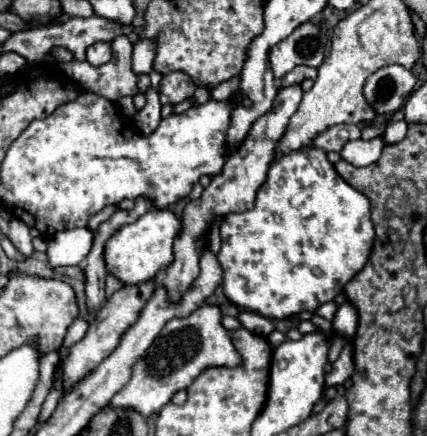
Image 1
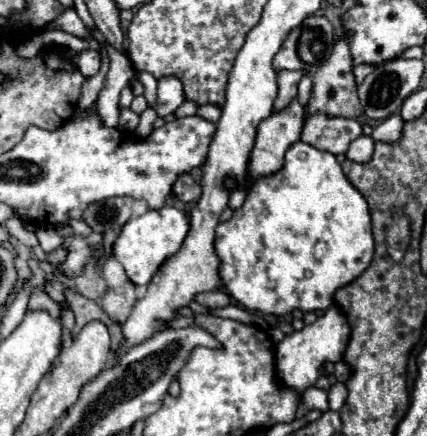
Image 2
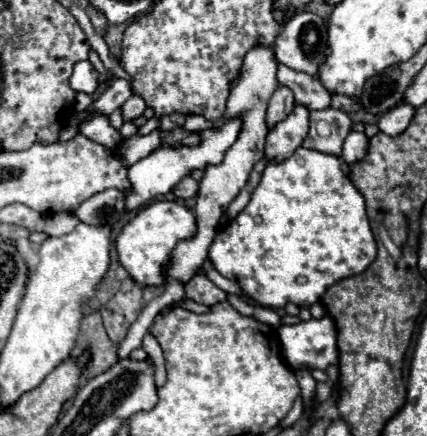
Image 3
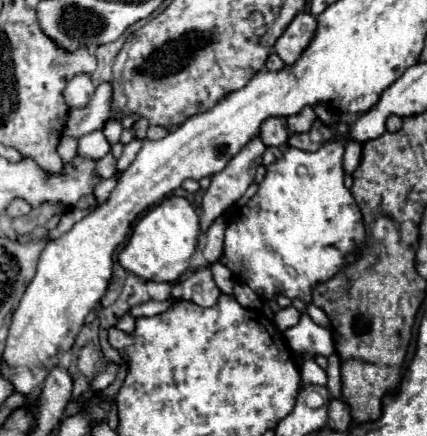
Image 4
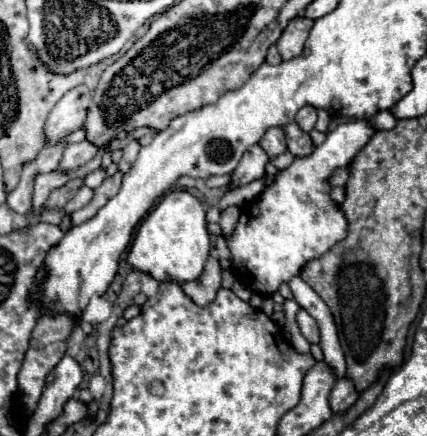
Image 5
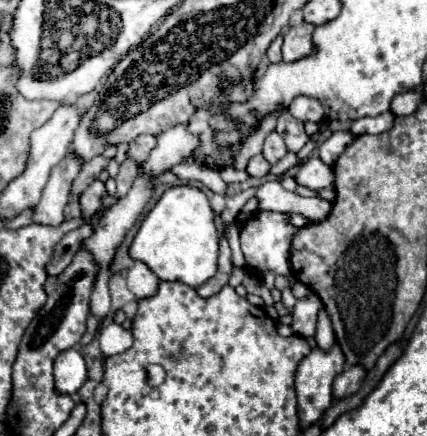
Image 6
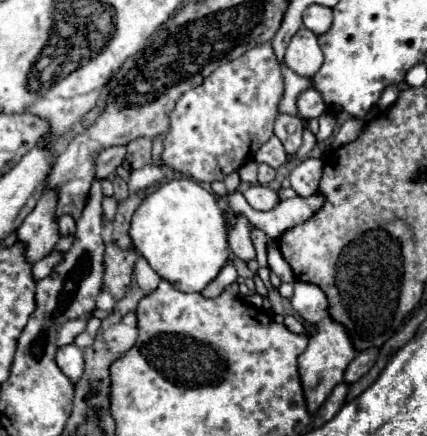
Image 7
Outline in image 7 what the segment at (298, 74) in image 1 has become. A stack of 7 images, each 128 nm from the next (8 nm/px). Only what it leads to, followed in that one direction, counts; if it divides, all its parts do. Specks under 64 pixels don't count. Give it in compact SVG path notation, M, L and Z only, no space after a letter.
M272 136L258 152L256 152L256 160L264 162L272 168L280 168L286 162L286 152L284 146L280 144L280 140L276 136Z

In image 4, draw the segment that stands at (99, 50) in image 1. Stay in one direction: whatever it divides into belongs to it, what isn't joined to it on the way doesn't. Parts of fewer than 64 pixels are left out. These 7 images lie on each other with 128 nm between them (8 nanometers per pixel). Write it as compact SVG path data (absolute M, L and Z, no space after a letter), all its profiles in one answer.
M74 76L68 82L68 88L64 90L64 102L68 110L72 108L84 108L90 102L90 96L94 94L94 84L90 76Z

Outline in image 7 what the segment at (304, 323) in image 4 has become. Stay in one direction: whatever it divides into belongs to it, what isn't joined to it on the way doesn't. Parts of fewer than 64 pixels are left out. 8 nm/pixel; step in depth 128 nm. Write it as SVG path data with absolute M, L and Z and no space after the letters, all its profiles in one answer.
M294 282L294 294L290 298L292 308L310 324L318 324L328 316L328 300L316 284Z

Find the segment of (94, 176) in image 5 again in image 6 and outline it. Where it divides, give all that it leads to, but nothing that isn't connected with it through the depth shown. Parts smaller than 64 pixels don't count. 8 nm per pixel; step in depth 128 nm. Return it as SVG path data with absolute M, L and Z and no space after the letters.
M96 180L82 196L80 196L80 208L82 208L82 218L88 218L102 206L102 194L104 194L104 184Z

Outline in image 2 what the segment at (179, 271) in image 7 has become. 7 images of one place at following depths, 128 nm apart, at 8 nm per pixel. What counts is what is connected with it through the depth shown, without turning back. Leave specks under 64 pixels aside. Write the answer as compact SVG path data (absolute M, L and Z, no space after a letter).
M164 206L160 210L148 210L142 216L130 218L122 226L120 236L114 242L114 256L124 266L128 278L134 284L146 286L148 280L152 280L154 272L160 268L160 264L170 254L176 254L178 252L178 248L182 246L182 242L184 242L184 238L188 234L188 228L190 228L188 216L182 210L174 208L174 206Z

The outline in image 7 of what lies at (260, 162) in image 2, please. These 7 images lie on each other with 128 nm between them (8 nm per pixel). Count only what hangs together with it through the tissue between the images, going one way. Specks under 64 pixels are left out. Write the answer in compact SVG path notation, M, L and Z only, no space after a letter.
M308 88L300 94L300 98L298 98L298 116L300 118L308 118L308 120L318 118L326 110L328 110L328 106L324 104L324 98L316 88Z

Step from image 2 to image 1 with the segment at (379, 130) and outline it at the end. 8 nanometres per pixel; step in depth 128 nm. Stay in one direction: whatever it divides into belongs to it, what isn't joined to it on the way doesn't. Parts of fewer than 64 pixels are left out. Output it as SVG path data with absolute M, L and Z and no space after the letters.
M406 120L386 124L386 128L384 128L384 136L382 136L382 138L384 138L384 144L396 144L396 142L400 142L400 140L406 136L406 130L408 130Z

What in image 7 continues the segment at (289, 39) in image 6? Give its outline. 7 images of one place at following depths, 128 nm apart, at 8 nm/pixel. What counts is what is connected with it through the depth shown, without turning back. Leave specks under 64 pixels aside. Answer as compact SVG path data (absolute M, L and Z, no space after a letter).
M300 28L296 36L292 36L290 40L284 60L296 74L308 76L308 78L316 76L316 72L324 62L316 34L308 28Z

